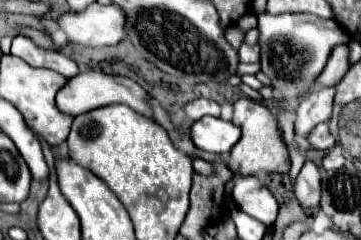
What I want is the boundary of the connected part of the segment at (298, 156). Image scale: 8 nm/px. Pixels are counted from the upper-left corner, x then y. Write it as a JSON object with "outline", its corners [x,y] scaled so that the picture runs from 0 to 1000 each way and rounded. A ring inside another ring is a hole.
{"outline":[[[792,596],[792,617],[798,621],[806,671],[806,696],[798,717],[798,729],[806,746],[809,771],[817,763],[817,746],[831,713],[831,696],[837,696],[848,671],[848,654],[837,633],[823,621],[809,617]]]}

